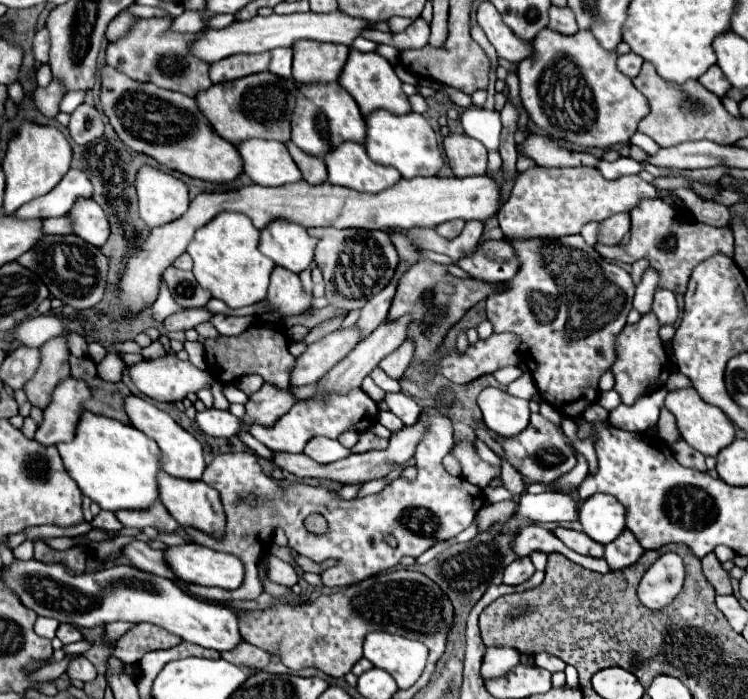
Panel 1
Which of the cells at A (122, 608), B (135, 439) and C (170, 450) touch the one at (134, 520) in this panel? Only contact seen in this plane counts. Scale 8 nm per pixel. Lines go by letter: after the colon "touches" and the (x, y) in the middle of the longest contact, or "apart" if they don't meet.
A: apart
B: touches (136, 509)
C: apart

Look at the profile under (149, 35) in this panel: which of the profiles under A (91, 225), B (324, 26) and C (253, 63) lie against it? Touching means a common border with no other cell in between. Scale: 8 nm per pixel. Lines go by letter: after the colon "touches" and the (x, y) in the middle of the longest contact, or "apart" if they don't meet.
A: apart
B: touches (195, 55)
C: touches (209, 75)

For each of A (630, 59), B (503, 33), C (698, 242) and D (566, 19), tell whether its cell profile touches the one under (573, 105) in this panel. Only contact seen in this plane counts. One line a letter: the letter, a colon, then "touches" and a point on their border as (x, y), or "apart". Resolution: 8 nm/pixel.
A: touches (620, 70)
B: touches (531, 55)
C: apart
D: touches (561, 33)

